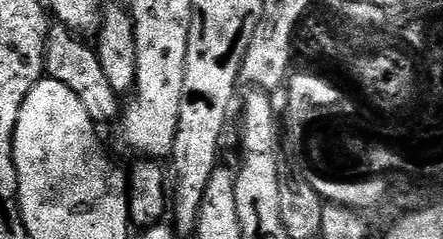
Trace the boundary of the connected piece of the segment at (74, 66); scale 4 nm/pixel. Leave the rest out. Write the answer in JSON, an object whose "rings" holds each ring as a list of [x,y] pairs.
{"rings":[[[50,26],[49,39],[45,42],[45,75],[55,81],[63,81],[63,85],[83,101],[83,109],[87,109],[94,123],[101,125],[104,119],[116,120],[122,114],[123,99],[115,89],[111,89],[107,76],[103,74],[103,65],[99,65],[96,50],[85,43],[88,42],[68,27]]]}

